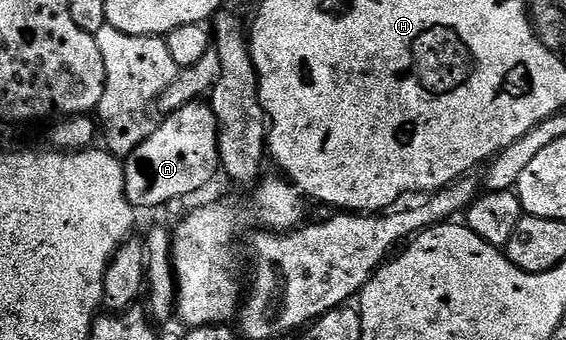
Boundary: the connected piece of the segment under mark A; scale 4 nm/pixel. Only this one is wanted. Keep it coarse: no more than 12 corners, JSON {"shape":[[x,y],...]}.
{"shape":[[209,101],[165,115],[124,159],[126,198],[154,210],[219,177]]}

